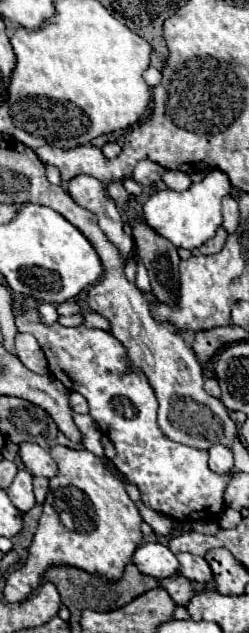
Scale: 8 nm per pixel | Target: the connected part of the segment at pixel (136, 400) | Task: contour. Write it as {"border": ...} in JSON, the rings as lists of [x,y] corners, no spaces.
{"border":[[[34,308],[18,314],[16,326],[18,326],[18,332],[32,334],[38,340],[38,344],[48,360],[48,370],[52,372],[52,376],[56,380],[60,380],[68,390],[78,392],[88,400],[90,416],[94,418],[94,422],[100,426],[100,430],[110,438],[110,442],[116,448],[116,458],[112,462],[132,484],[138,486],[140,500],[148,508],[152,508],[164,516],[170,516],[178,522],[210,520],[210,518],[216,518],[216,514],[220,514],[224,510],[224,486],[228,484],[228,478],[232,478],[232,474],[224,474],[224,478],[220,478],[218,474],[212,474],[208,470],[208,452],[206,450],[196,450],[196,448],[190,448],[190,446],[184,446],[184,444],[164,438],[162,430],[156,424],[158,400],[154,398],[154,390],[152,390],[148,378],[144,376],[144,372],[140,368],[136,368],[128,360],[126,348],[110,332],[104,332],[98,328],[86,328],[86,326],[66,328],[60,322],[42,324],[38,310],[34,310]]]}

